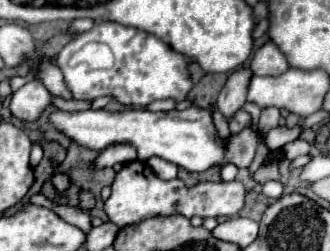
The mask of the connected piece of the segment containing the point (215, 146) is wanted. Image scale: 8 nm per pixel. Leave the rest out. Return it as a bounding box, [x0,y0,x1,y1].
[48,106,258,172]

